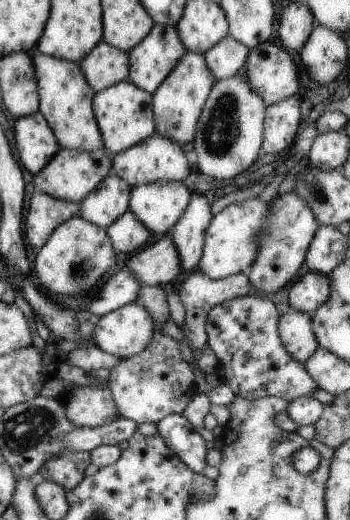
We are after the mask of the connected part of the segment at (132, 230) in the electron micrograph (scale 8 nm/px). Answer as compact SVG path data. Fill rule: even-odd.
M129 209L105 229L115 253L131 253L143 247L151 235L150 231Z

